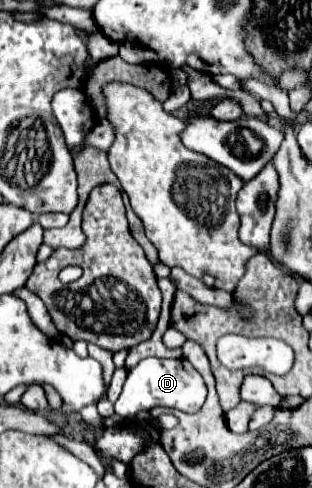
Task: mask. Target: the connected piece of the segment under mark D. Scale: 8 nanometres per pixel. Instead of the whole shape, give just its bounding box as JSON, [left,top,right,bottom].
[114,357,207,417]

